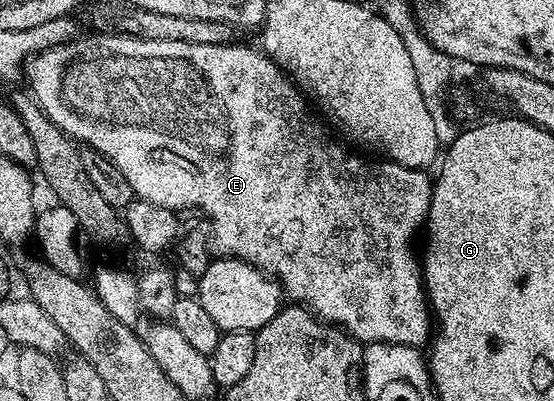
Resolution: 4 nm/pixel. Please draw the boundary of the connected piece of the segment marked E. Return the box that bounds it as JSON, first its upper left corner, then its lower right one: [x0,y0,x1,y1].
[29,31,433,347]

